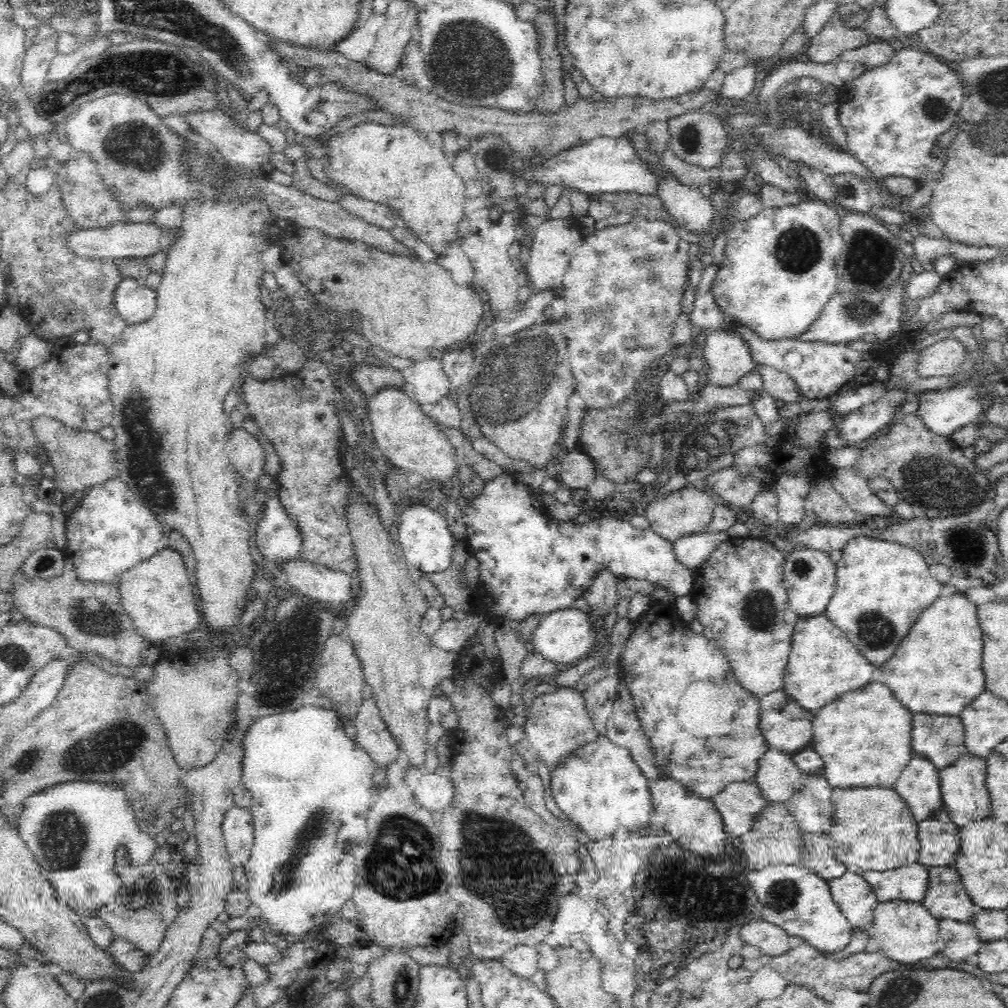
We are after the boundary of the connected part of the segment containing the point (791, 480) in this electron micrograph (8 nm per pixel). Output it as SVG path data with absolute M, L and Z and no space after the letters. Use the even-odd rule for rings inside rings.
M784 474L775 486L779 522L794 528L806 518L810 478L805 474Z

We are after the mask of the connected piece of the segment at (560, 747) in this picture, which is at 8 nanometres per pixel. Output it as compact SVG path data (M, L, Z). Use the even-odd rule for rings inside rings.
M558 687L554 694L542 694L530 702L533 704L532 716L523 724L524 737L539 755L539 760L551 770L564 764L564 758L601 738L582 693L572 688Z

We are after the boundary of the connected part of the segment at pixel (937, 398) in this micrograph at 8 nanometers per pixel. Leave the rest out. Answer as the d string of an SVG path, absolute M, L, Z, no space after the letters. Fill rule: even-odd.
M961 382L947 389L928 390L928 392L918 394L918 415L924 419L924 423L935 433L941 435L951 435L964 428L966 424L973 422L980 423L984 414L984 404L980 402L980 386L975 383Z

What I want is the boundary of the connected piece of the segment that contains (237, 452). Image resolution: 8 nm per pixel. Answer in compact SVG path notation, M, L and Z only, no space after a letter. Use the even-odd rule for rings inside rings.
M233 427L229 433L225 451L232 460L234 471L238 472L245 481L263 485L269 481L266 476L266 451L260 441L243 428Z

